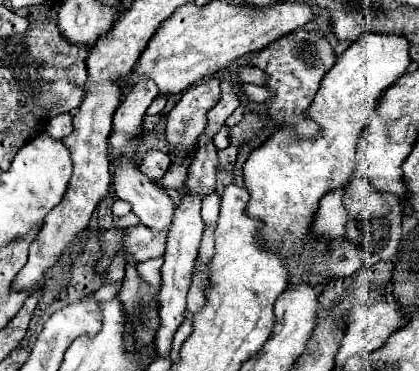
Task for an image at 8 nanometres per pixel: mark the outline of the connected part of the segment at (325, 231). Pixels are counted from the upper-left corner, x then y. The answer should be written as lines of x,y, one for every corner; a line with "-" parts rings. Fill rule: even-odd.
348,184
342,190
332,190
320,200
320,208
316,212
314,220
314,234
318,238
324,238
326,242
334,238
342,238
346,234
346,208
342,204
342,196
348,192
352,184

